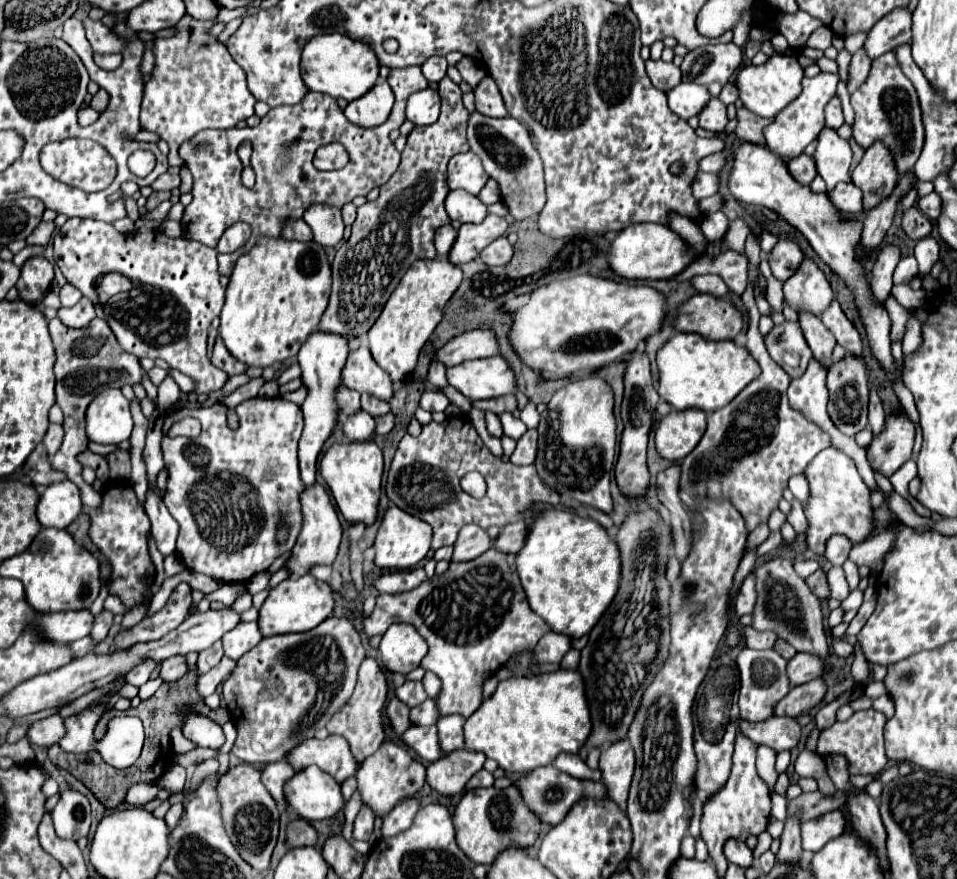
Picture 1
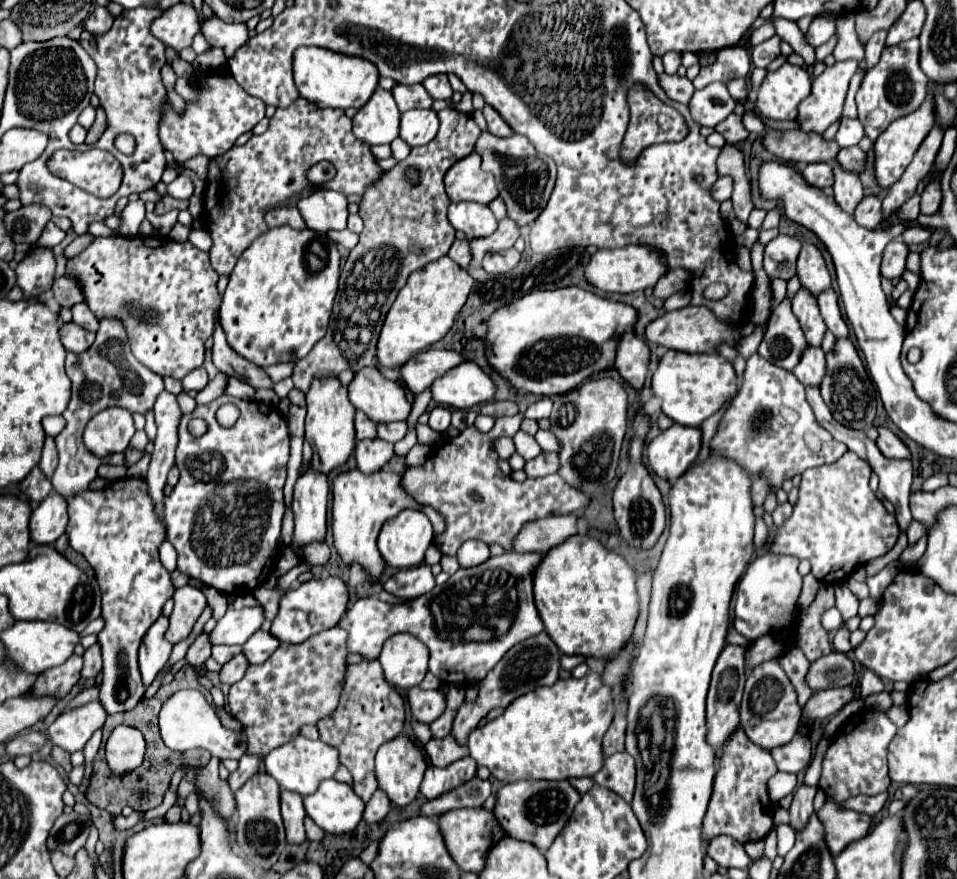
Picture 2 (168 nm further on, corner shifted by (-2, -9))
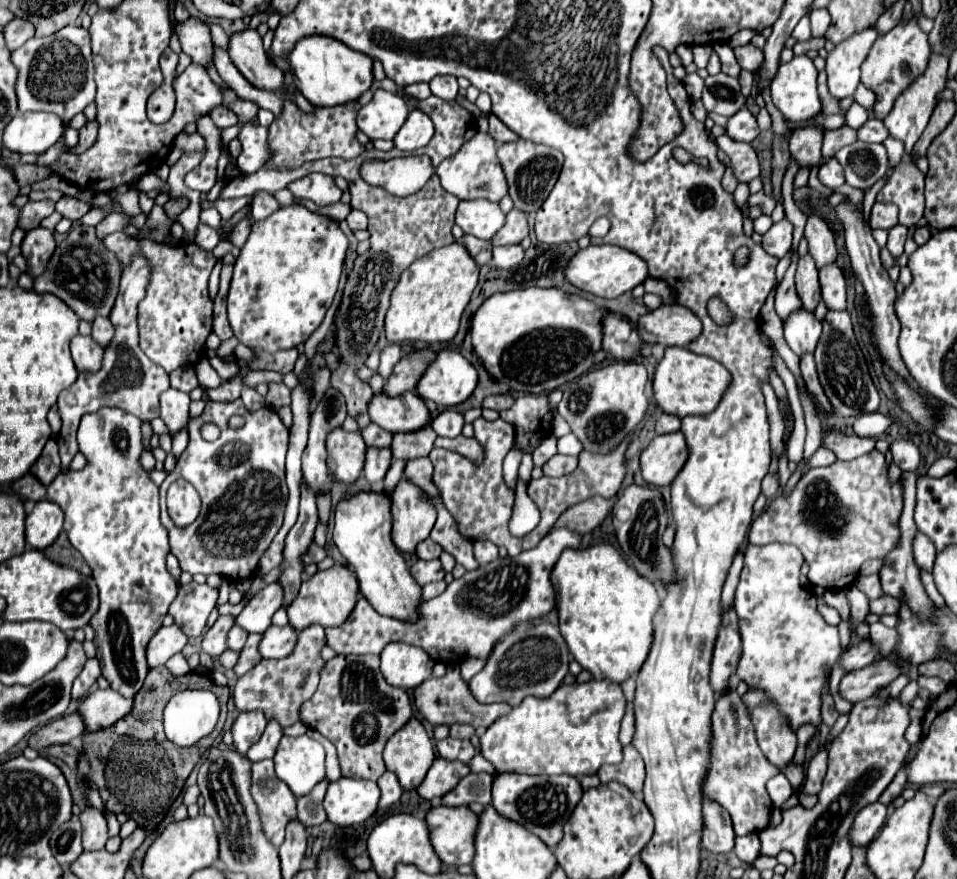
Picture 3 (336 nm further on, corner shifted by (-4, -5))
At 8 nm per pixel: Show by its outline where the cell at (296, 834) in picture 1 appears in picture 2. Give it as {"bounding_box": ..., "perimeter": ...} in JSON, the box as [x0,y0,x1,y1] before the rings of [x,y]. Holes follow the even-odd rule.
{"bounding_box":[305,817,325,841],"perimeter":[[[309,817],[305,819],[305,831],[307,831],[307,839],[309,839],[309,841],[321,841],[323,835],[325,835],[325,831],[319,829]]]}

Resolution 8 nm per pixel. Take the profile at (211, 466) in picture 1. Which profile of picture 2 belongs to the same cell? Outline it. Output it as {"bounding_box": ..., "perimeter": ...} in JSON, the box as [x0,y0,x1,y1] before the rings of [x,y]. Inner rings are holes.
{"bounding_box":[165,397,289,595],"perimeter":[[[219,397],[209,405],[197,407],[193,413],[181,417],[179,443],[175,453],[175,465],[181,471],[173,493],[165,497],[165,529],[167,539],[177,551],[177,569],[225,595],[251,593],[271,573],[277,545],[281,539],[281,521],[285,513],[283,485],[287,479],[289,461],[289,429],[285,417],[275,409],[259,401],[243,401],[235,397]],[[233,403],[241,415],[233,427],[219,425],[215,413],[221,405]],[[201,417],[207,423],[207,431],[201,437],[193,437],[187,431],[187,421]]]}

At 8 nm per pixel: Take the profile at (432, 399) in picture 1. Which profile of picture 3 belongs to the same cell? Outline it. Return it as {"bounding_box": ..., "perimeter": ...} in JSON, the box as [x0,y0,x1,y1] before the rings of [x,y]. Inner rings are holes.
{"bounding_box":[431,409,465,439],"perimeter":[[[451,409],[439,413],[439,415],[433,419],[433,423],[431,423],[433,431],[435,431],[439,437],[449,437],[449,439],[459,437],[463,425],[465,425],[463,413],[459,413],[459,411],[451,411]]]}

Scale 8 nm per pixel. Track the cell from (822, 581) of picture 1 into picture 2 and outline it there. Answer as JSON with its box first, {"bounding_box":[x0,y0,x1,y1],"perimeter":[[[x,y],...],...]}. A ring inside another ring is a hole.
{"bounding_box":[797,583,835,661],"perimeter":[[[821,583],[815,601],[805,611],[801,611],[797,623],[797,645],[803,649],[809,661],[815,661],[833,651],[829,635],[821,625],[821,615],[831,607],[835,607],[833,587],[829,583]]]}

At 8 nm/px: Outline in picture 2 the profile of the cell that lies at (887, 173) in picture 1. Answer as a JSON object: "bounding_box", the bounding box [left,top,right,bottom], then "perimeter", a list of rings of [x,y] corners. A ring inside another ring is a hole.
{"bounding_box":[873,95,935,189],"perimeter":[[[927,95],[925,103],[923,103],[915,113],[893,121],[893,123],[879,135],[879,139],[875,141],[873,151],[875,151],[875,179],[877,179],[877,183],[879,183],[881,189],[889,189],[893,183],[899,181],[899,177],[901,177],[903,171],[905,171],[905,167],[911,163],[911,159],[913,159],[917,147],[921,145],[923,137],[931,131],[933,125],[935,125],[933,103],[931,103],[931,99],[929,99],[929,95]]]}

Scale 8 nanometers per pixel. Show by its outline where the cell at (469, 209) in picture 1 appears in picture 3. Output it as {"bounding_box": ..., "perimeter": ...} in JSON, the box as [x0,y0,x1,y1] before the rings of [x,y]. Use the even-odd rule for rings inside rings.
{"bounding_box":[455,199,505,241],"perimeter":[[[487,199],[461,201],[457,207],[455,223],[463,229],[463,233],[489,241],[503,227],[505,213],[497,203]]]}

